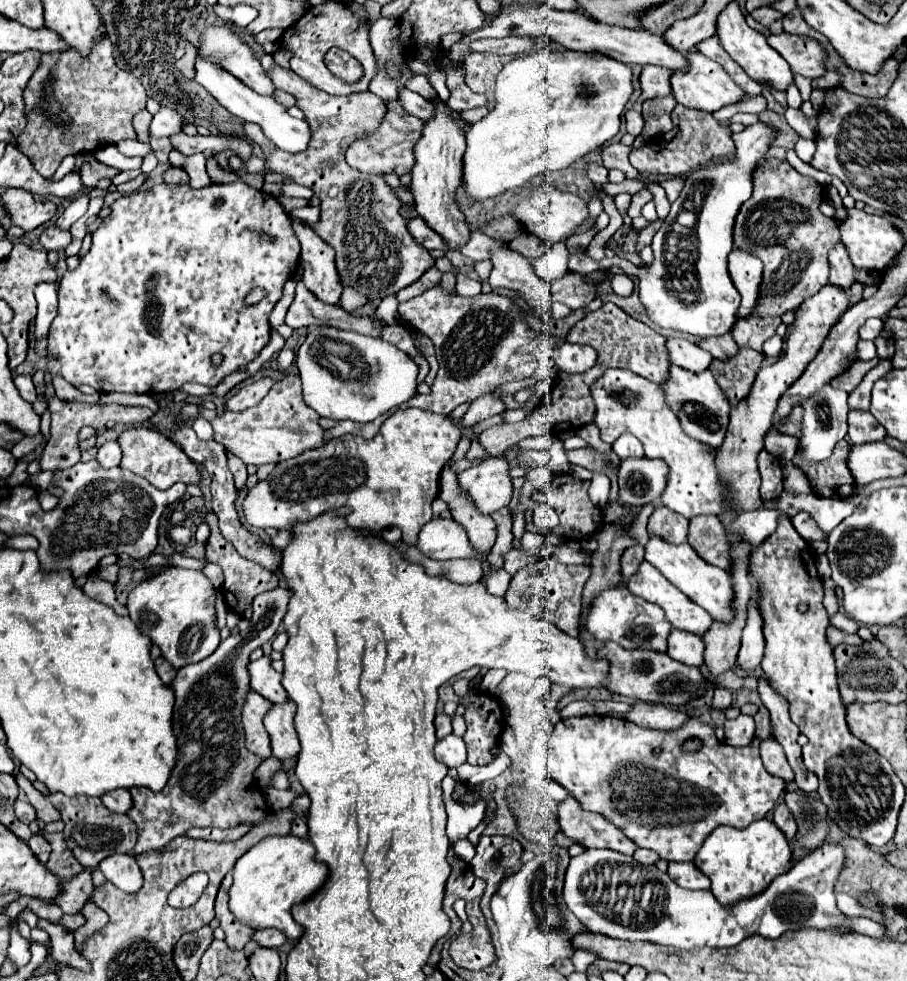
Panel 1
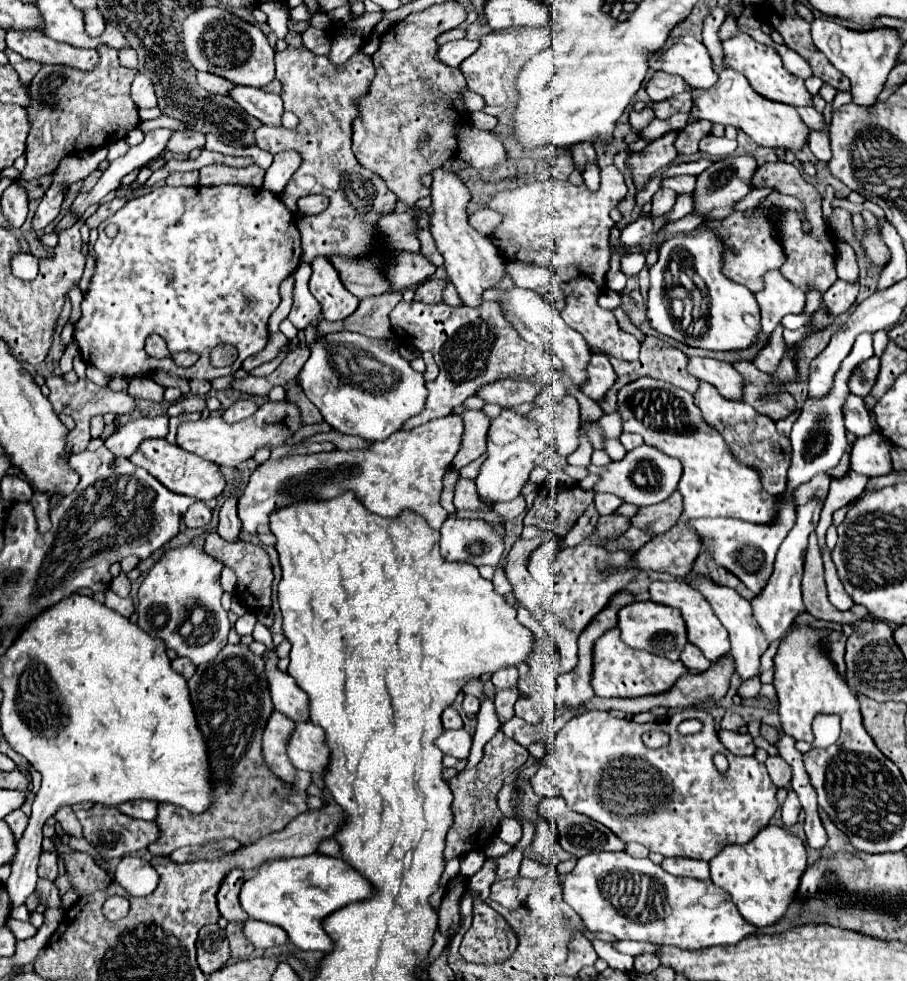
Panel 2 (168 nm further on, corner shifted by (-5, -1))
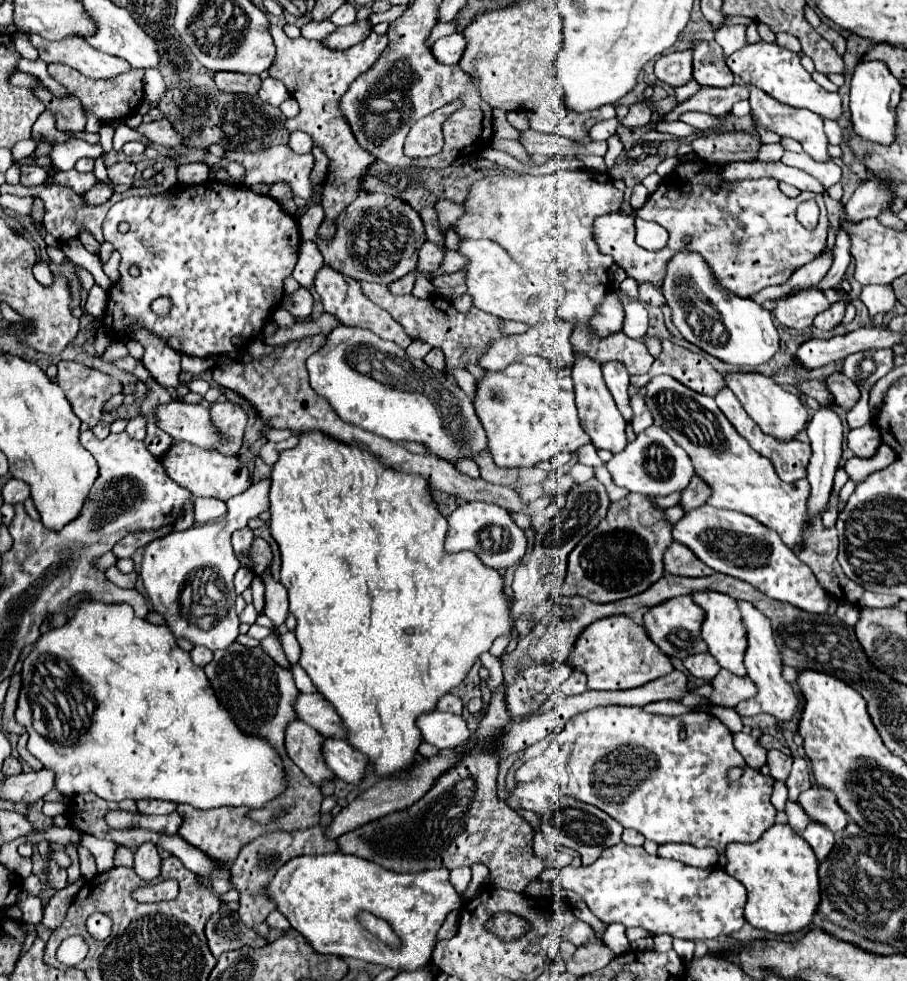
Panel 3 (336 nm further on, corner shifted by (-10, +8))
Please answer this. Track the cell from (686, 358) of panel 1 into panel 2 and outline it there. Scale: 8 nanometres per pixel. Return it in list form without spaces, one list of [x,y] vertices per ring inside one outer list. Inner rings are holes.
[[[689,358],[689,372],[713,384],[727,400],[743,400],[743,378],[731,364],[711,358]]]

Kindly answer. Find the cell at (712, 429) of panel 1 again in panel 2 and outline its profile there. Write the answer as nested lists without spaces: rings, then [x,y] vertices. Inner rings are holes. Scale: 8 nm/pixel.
[[[701,382],[699,390],[695,392],[695,402],[707,420],[709,426],[713,426],[729,444],[733,456],[737,456],[741,462],[753,466],[761,474],[761,482],[769,494],[781,494],[785,492],[787,484],[787,470],[789,470],[789,456],[791,456],[791,444],[787,436],[781,436],[775,430],[775,422],[759,412],[755,412],[747,402],[731,402],[725,400],[717,388],[713,388],[707,382]]]

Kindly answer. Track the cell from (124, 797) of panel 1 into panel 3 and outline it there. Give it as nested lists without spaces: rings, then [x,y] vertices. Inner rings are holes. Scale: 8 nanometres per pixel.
[[[140,799],[136,801],[136,807],[144,815],[168,815],[176,809],[176,803],[158,801],[158,799]]]

